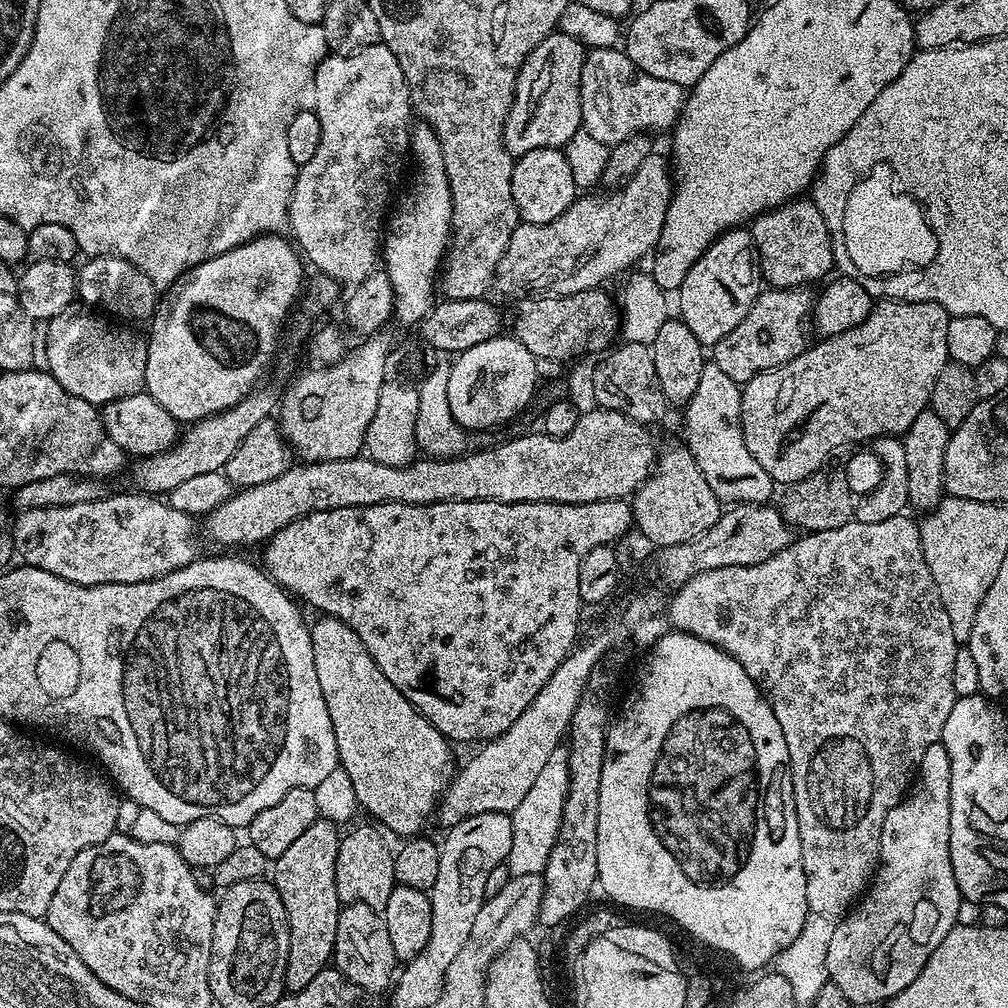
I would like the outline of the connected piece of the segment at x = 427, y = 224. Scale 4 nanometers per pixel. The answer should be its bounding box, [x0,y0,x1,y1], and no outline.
[382,123,452,326]

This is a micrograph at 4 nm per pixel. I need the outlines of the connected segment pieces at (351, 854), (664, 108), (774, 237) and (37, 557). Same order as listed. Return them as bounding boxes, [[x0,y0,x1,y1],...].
[[334,823,397,913],[580,48,685,145],[750,198,833,288],[11,490,197,586]]

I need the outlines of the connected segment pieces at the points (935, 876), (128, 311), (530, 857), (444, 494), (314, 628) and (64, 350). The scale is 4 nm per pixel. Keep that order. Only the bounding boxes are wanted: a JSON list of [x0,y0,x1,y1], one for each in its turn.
[[826,742,961,1006],[76,256,158,322],[506,750,568,876],[206,406,658,546],[310,615,454,838],[42,311,147,406]]

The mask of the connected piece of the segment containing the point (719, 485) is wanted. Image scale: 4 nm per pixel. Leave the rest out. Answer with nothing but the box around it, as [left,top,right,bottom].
[683,362,774,506]

